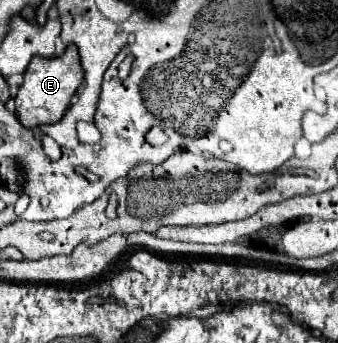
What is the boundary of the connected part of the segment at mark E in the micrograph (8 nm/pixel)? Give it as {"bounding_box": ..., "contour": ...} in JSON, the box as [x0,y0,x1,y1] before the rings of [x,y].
{"bounding_box":[16,45,84,127],"contour":[[[68,45],[60,57],[34,57],[24,71],[24,81],[18,89],[16,115],[24,127],[36,127],[44,123],[58,123],[66,113],[72,95],[84,81],[84,71],[80,65],[80,55],[74,45]]]}

